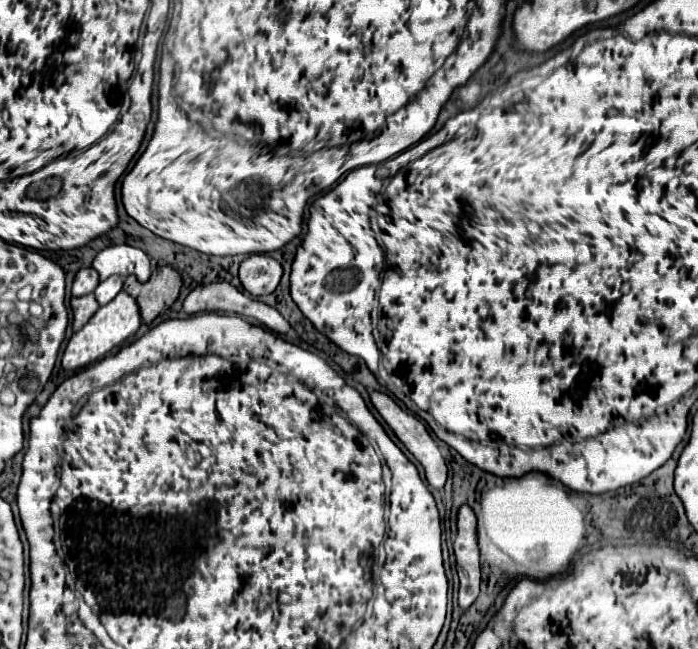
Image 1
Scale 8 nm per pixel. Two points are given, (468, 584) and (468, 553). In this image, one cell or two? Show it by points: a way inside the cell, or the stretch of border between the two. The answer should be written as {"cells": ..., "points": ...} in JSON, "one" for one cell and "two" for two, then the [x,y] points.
{"cells":"one","points":[[471,583]]}

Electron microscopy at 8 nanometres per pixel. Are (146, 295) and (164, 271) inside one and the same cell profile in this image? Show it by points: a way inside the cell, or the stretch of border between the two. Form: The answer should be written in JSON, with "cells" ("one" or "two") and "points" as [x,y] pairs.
{"cells":"one","points":[[160,285]]}

